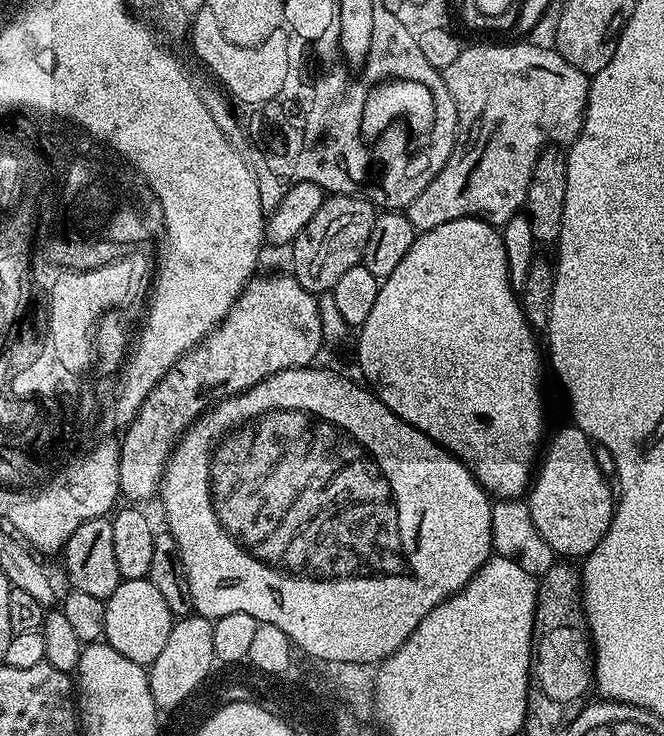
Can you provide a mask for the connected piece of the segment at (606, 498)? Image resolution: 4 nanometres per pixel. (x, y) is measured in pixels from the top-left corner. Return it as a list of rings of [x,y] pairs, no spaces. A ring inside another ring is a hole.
[[[568,422],[565,428],[551,436],[552,433],[539,457],[534,479],[526,493],[526,503],[534,526],[557,557],[583,558],[602,542],[606,530],[610,530],[612,516],[616,513],[614,488],[609,477],[598,468],[594,441],[575,423]]]

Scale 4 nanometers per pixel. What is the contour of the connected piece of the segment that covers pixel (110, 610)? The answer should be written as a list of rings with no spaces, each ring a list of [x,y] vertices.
[[[147,578],[121,580],[118,590],[114,590],[114,594],[108,596],[104,609],[106,610],[106,622],[104,623],[103,639],[107,644],[114,650],[118,650],[118,654],[126,654],[126,658],[130,658],[130,662],[138,662],[145,666],[152,665],[154,658],[158,658],[158,654],[162,654],[162,646],[166,646],[166,638],[170,638],[170,630],[174,623],[170,606],[166,606],[166,598],[162,598],[162,594],[158,594],[158,586],[154,586]]]

